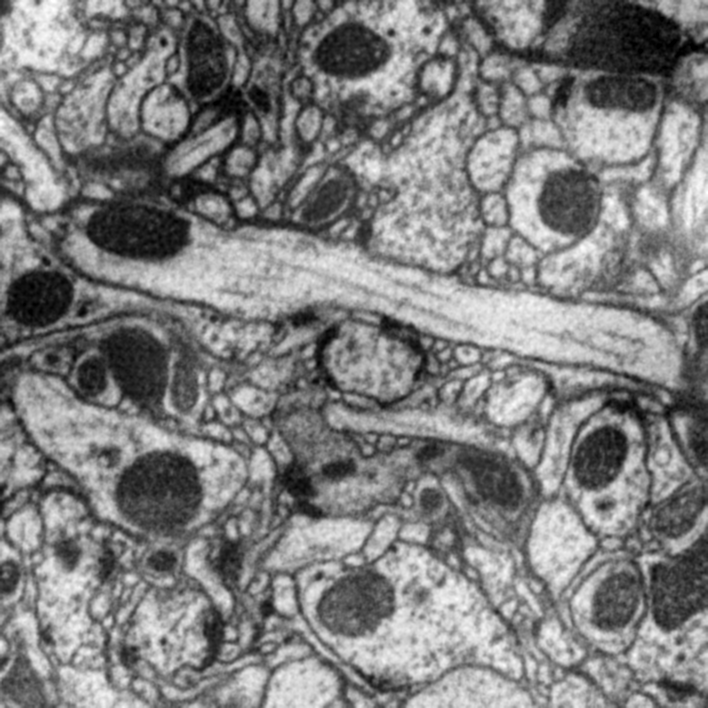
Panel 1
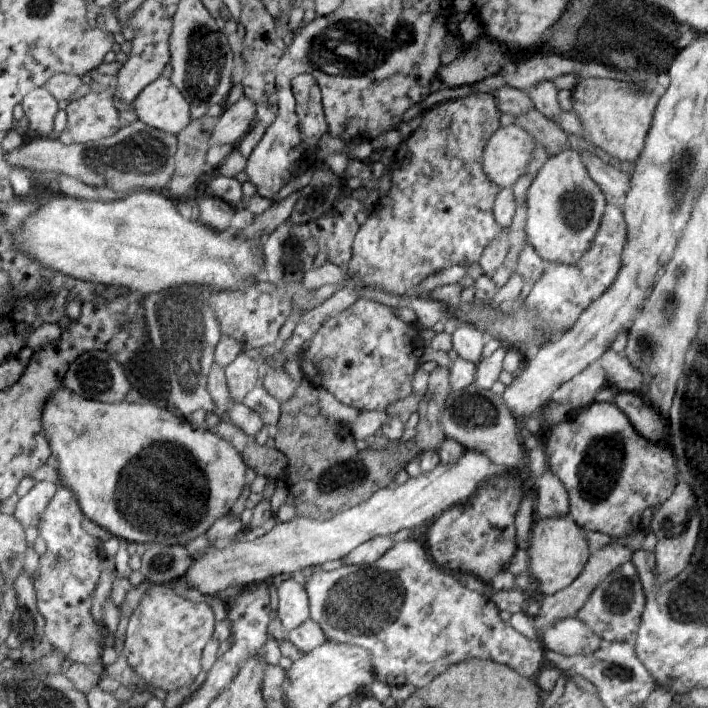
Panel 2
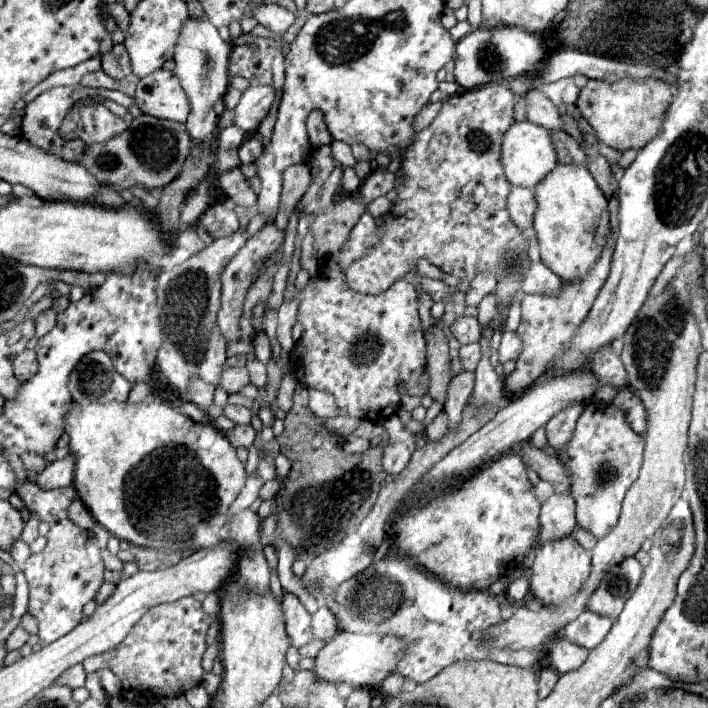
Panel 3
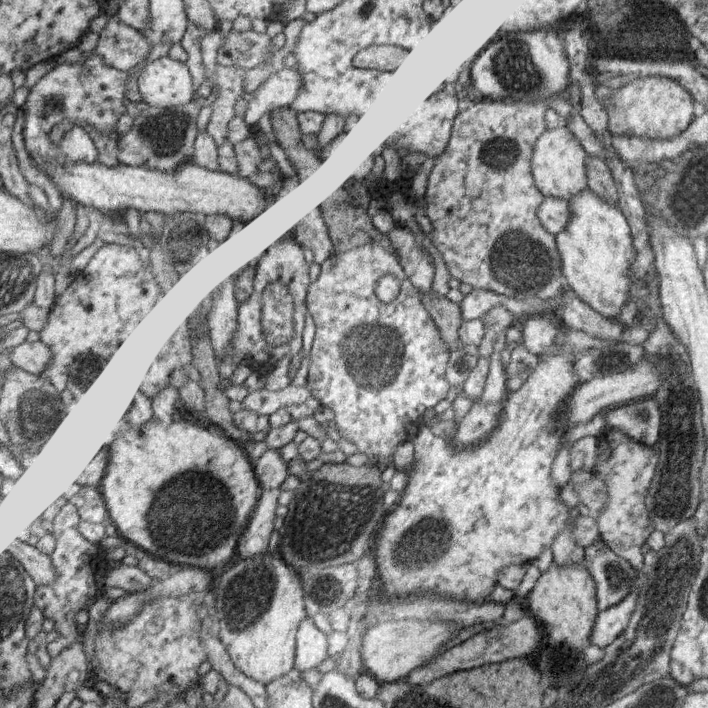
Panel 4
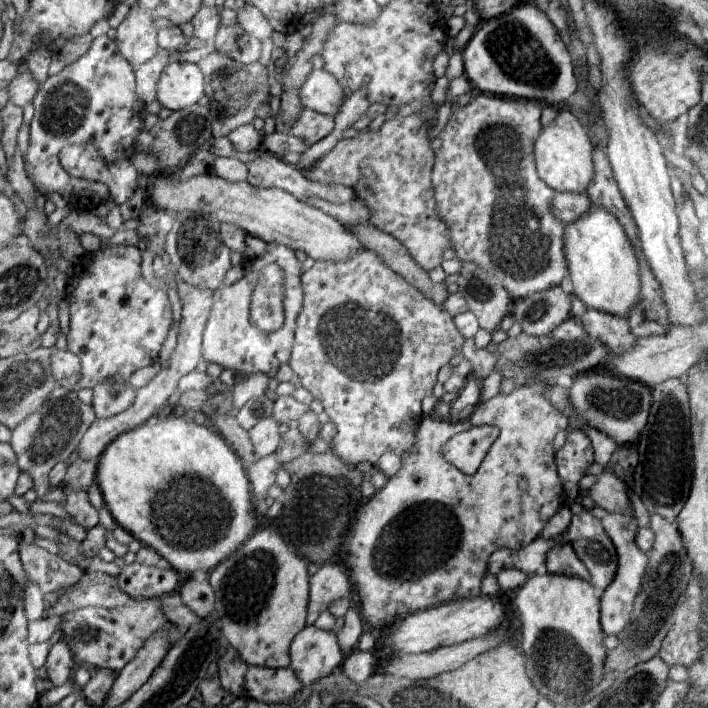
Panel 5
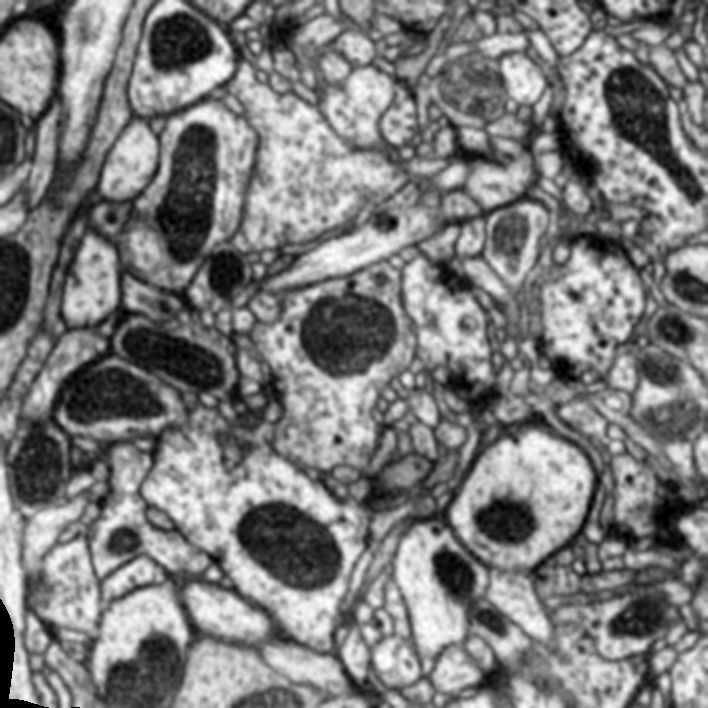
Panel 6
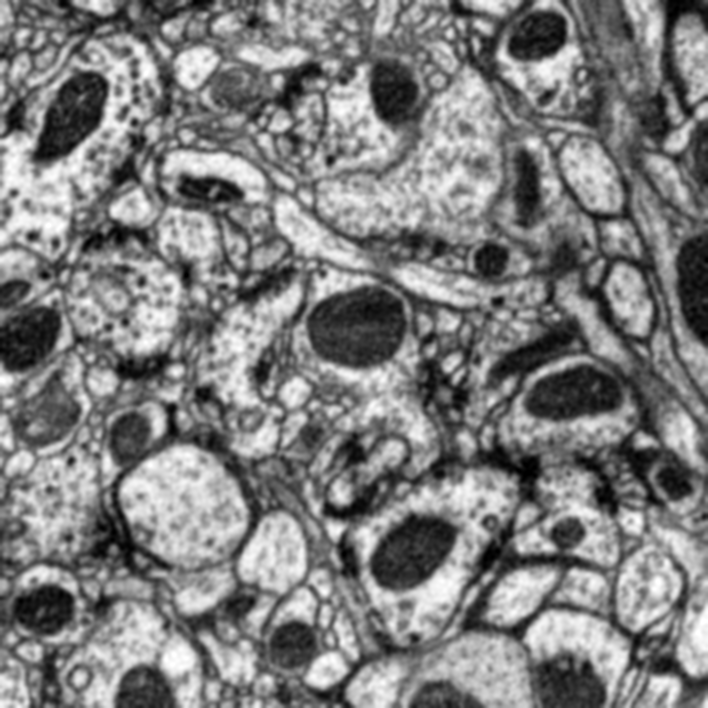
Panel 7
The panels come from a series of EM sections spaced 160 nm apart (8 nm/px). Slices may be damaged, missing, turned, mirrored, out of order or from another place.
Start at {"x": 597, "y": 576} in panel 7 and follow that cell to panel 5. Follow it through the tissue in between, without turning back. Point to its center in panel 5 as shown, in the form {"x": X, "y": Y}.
{"x": 562, "y": 560}

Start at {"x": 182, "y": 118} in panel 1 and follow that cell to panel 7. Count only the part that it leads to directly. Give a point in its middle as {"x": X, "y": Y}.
{"x": 192, "y": 67}

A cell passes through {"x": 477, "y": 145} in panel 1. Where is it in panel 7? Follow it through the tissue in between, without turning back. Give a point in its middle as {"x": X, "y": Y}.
{"x": 594, "y": 179}

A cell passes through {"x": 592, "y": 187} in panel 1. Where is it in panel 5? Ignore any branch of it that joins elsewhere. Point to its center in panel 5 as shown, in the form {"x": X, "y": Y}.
{"x": 599, "y": 258}

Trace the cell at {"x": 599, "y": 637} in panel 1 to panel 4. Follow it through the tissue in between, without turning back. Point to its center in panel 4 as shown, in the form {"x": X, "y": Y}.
{"x": 614, "y": 578}

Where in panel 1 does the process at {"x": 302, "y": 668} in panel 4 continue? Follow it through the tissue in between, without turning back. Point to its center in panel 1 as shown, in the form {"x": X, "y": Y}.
{"x": 285, "y": 600}

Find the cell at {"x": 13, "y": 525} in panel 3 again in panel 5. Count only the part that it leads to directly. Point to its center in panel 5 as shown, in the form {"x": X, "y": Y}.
{"x": 2, "y": 480}

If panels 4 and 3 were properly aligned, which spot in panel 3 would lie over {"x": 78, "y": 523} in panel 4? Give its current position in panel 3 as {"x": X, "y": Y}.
{"x": 67, "y": 513}

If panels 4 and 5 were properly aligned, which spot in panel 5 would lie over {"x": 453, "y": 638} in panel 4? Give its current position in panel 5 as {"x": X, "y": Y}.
{"x": 449, "y": 635}

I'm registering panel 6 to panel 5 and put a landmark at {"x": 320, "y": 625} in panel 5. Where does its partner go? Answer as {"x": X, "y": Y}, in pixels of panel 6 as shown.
{"x": 387, "y": 625}

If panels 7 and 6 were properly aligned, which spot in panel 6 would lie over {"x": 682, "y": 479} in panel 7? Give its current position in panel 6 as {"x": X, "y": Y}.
{"x": 25, "y": 479}

